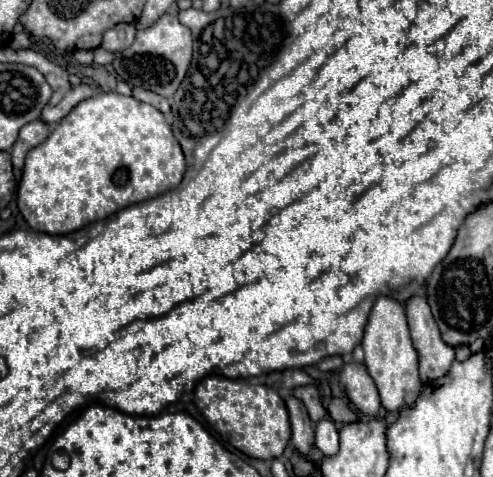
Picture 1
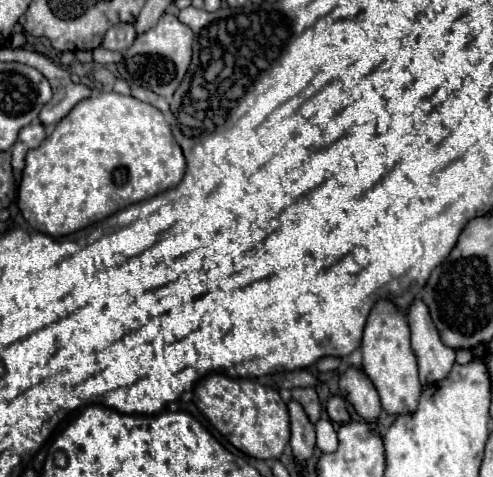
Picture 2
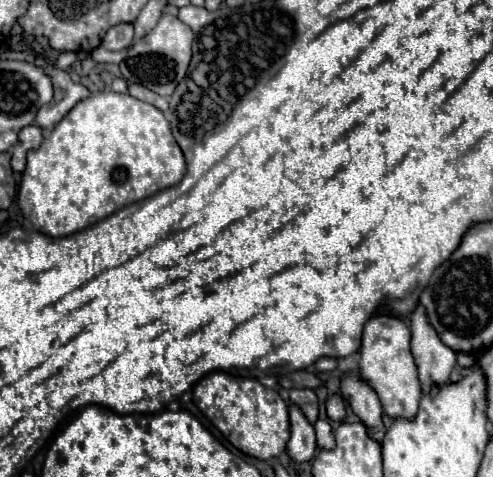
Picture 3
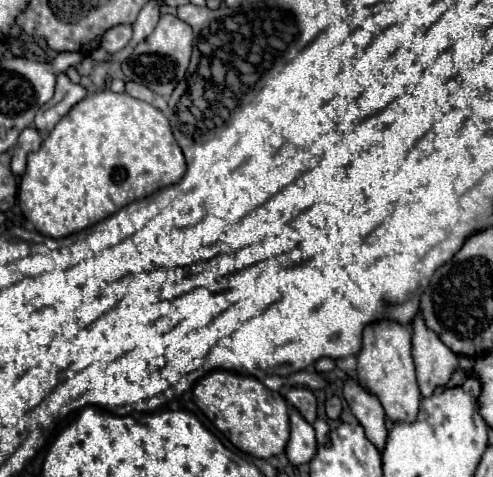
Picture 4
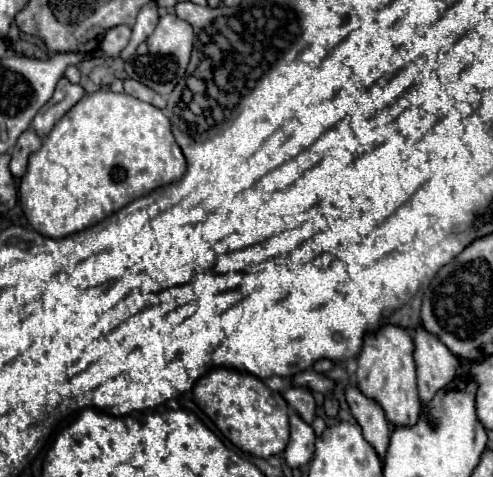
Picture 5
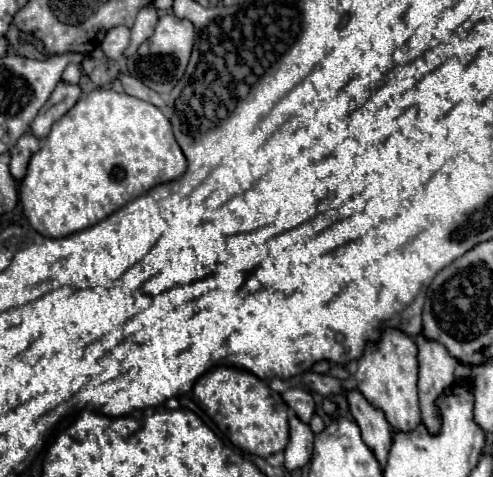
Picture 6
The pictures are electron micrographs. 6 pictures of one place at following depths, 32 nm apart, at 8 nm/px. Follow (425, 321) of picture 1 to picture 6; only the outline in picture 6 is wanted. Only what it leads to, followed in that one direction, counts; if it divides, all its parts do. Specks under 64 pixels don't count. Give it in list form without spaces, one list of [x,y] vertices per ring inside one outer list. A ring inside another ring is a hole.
[[[422,334],[416,338],[418,344],[418,362],[420,362],[420,410],[422,422],[428,432],[440,432],[442,416],[436,400],[440,394],[454,382],[454,366],[458,364],[448,350],[432,340],[426,340]]]

